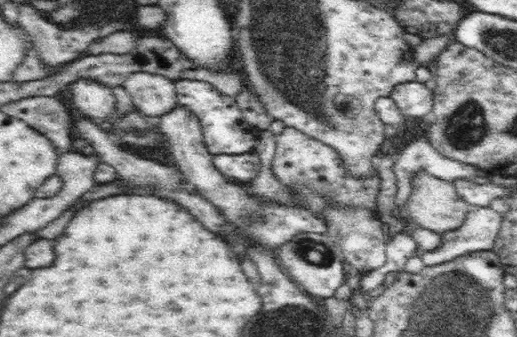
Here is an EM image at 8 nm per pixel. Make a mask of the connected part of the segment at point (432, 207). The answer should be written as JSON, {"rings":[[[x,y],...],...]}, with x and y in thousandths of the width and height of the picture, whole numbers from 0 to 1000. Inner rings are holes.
{"rings":[[[820,504],[803,510],[795,522],[795,576],[785,629],[797,653],[805,656],[810,674],[828,677],[849,694],[861,688],[861,682],[888,677],[896,665],[907,617],[911,617],[911,608],[884,576],[880,549],[872,537],[845,528]]]}

